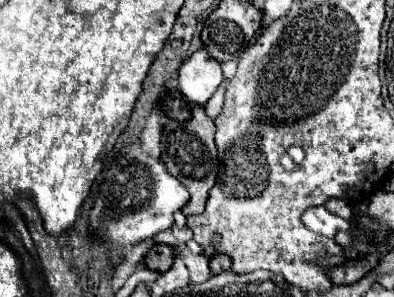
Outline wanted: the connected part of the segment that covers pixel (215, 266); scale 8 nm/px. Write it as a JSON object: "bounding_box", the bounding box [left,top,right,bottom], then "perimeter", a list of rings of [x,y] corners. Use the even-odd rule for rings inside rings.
{"bounding_box":[210,254,231,275],"perimeter":[[[218,254],[210,260],[210,268],[214,275],[229,270],[231,265],[230,257],[225,254]]]}

